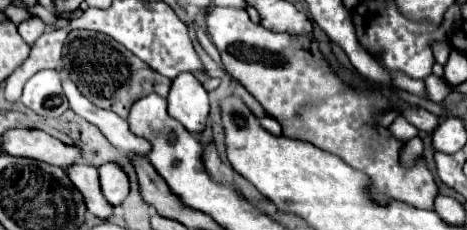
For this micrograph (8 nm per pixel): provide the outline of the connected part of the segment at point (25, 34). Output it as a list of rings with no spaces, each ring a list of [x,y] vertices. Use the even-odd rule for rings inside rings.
[[[31,18],[31,20],[21,22],[17,30],[19,30],[21,38],[23,38],[29,46],[33,46],[33,44],[35,44],[35,40],[45,32],[45,24],[41,22],[41,18]]]

